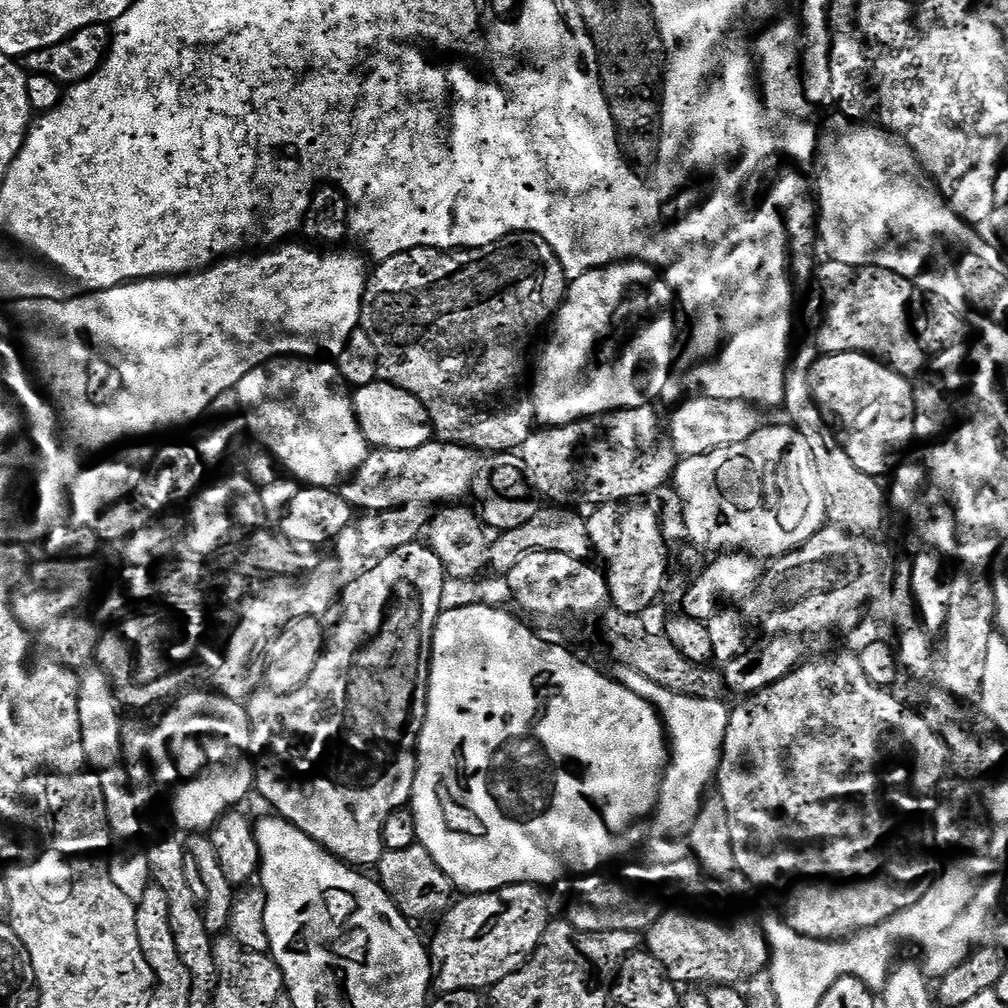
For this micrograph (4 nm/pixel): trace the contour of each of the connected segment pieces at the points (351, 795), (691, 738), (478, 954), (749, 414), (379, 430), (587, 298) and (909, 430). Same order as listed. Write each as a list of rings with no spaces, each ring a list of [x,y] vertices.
[[[415,542],[402,546],[401,549],[396,550],[390,554],[388,558],[384,558],[374,570],[362,574],[360,578],[347,589],[345,589],[338,601],[338,608],[341,609],[340,617],[336,620],[336,625],[330,628],[330,635],[327,637],[324,652],[318,658],[318,666],[314,666],[314,674],[310,674],[310,678],[294,692],[273,692],[271,690],[257,690],[246,701],[248,710],[248,721],[252,727],[252,746],[250,749],[251,759],[254,761],[254,788],[257,793],[260,793],[262,798],[266,798],[273,813],[281,816],[281,821],[292,824],[298,830],[305,832],[314,842],[318,842],[330,853],[331,856],[338,857],[339,860],[346,864],[353,866],[364,866],[360,864],[372,864],[372,866],[379,865],[380,860],[384,857],[386,851],[384,843],[382,842],[382,830],[386,826],[387,819],[396,811],[403,809],[405,805],[412,799],[412,787],[414,786],[414,778],[416,777],[416,754],[420,747],[420,735],[422,734],[422,726],[424,719],[428,713],[428,679],[430,678],[430,670],[432,669],[432,636],[436,632],[436,623],[440,617],[442,609],[445,607],[444,601],[444,580],[446,581],[446,573],[442,562],[438,558],[438,554],[434,554],[431,547],[425,546],[423,543]]]
[[[616,664],[613,669],[613,672],[610,672],[611,679],[626,686],[626,690],[634,690],[634,694],[638,694],[655,708],[656,713],[664,722],[666,740],[670,745],[670,759],[664,769],[664,779],[660,781],[660,797],[656,800],[656,807],[650,817],[653,832],[651,835],[656,838],[683,837],[694,822],[694,818],[698,818],[700,804],[709,791],[708,783],[711,785],[715,781],[716,772],[720,768],[720,756],[724,752],[724,739],[730,711],[729,705],[724,705],[723,699],[703,700],[674,694],[674,690],[666,690],[658,686],[658,682],[650,682],[650,678],[645,678],[639,670],[633,670],[631,666],[625,664]]]
[[[508,884],[504,888],[499,888],[493,892],[473,892],[471,894],[464,894],[453,903],[452,907],[444,913],[442,919],[439,921],[440,929],[436,932],[436,937],[433,938],[432,944],[430,940],[430,955],[432,958],[432,966],[434,969],[434,988],[437,993],[449,992],[450,990],[462,990],[463,988],[470,988],[473,986],[491,986],[502,982],[502,978],[506,978],[506,974],[514,974],[514,970],[518,970],[528,961],[530,954],[534,954],[534,950],[538,946],[538,942],[542,942],[542,934],[546,934],[548,925],[553,919],[554,913],[548,909],[548,896],[543,887],[535,884]]]
[[[698,396],[685,399],[684,402],[685,404],[666,420],[666,435],[680,458],[705,456],[726,446],[738,446],[762,427],[759,416],[761,413],[753,405],[738,400],[715,400]]]
[[[377,382],[355,389],[352,405],[358,426],[376,450],[418,450],[433,439],[432,423],[418,398],[393,384]]]
[[[626,260],[618,264],[608,264],[604,268],[595,268],[586,274],[582,274],[577,280],[571,281],[568,293],[564,296],[564,303],[556,311],[551,321],[552,333],[540,352],[540,357],[535,357],[534,371],[530,376],[530,391],[532,405],[537,421],[549,428],[560,428],[564,424],[575,424],[587,421],[587,416],[603,417],[605,414],[620,412],[623,408],[647,408],[661,395],[665,395],[669,380],[674,376],[674,365],[678,360],[678,348],[676,352],[676,312],[674,307],[674,293],[672,287],[664,280],[663,275],[649,264],[643,264],[640,260]]]
[[[857,352],[821,355],[812,367],[812,393],[842,450],[850,454],[850,462],[854,462],[862,474],[887,477],[901,463],[900,451],[916,440],[913,381],[873,356]]]

